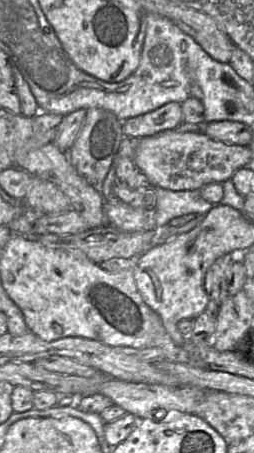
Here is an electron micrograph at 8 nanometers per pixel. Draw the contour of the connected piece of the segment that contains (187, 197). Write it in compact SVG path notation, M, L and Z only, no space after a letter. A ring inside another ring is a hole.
M153 185L152 188L156 193L156 226L166 225L174 218L190 213L206 215L213 208L197 190L171 191Z

